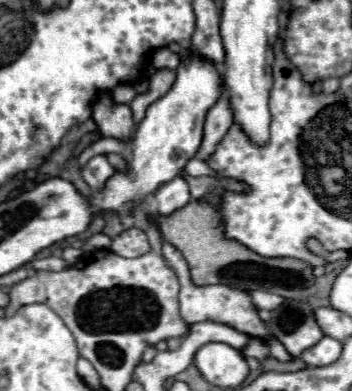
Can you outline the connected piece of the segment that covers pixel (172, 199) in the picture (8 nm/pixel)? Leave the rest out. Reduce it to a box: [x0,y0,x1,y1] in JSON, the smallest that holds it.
[153,176,191,216]

